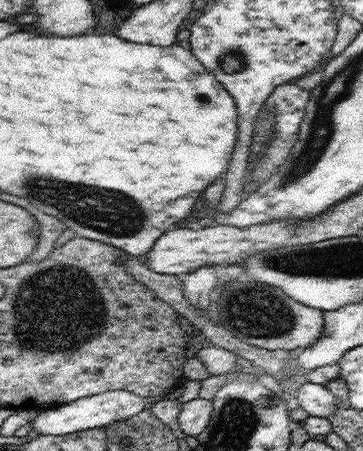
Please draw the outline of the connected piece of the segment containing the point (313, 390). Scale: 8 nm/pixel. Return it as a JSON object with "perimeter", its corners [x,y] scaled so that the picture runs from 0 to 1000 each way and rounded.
{"perimeter":[[[840,843],[813,876],[821,880],[826,902],[848,920],[904,927],[926,911],[920,874],[898,854],[865,851]]]}

